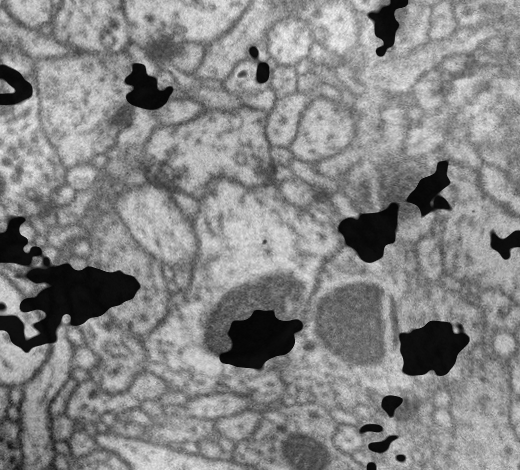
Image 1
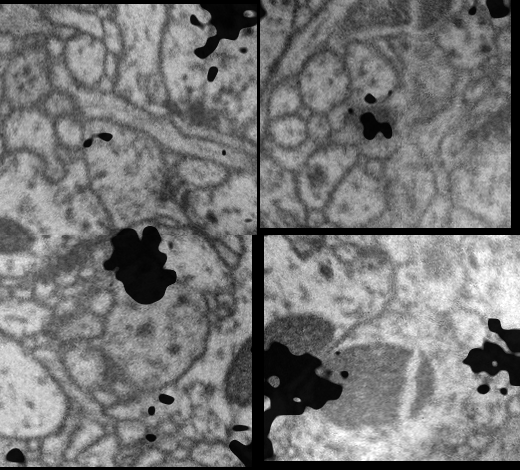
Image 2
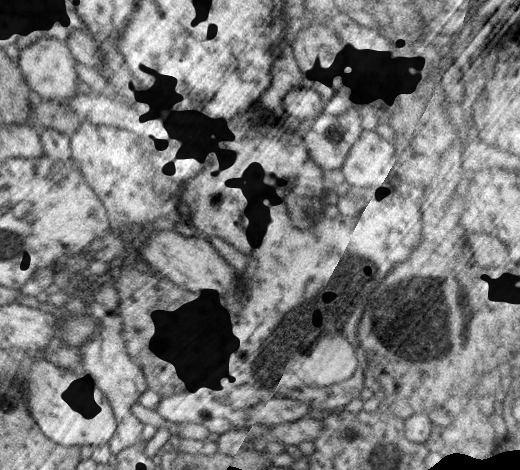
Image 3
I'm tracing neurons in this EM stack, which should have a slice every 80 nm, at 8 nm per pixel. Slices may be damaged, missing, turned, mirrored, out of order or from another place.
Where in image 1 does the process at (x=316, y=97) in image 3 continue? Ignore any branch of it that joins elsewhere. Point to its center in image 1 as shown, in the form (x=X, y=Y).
(x=251, y=78)

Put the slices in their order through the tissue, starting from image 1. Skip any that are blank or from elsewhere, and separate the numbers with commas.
1, 2, 3

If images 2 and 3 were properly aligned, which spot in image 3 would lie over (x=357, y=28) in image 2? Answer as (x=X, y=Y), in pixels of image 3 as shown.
(x=343, y=7)

